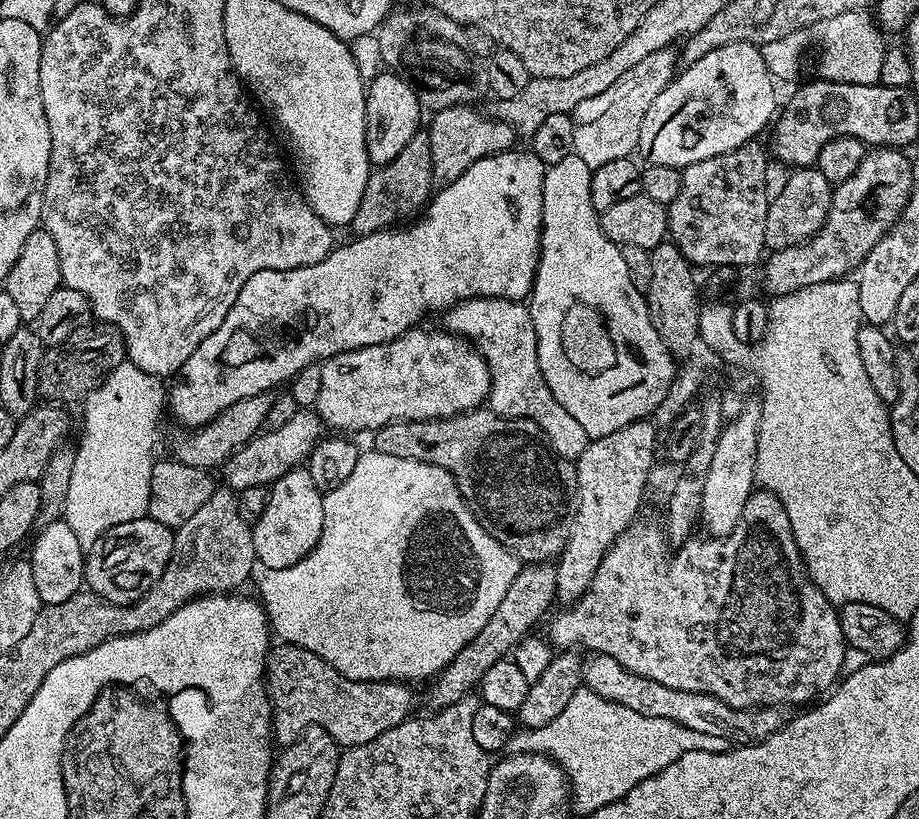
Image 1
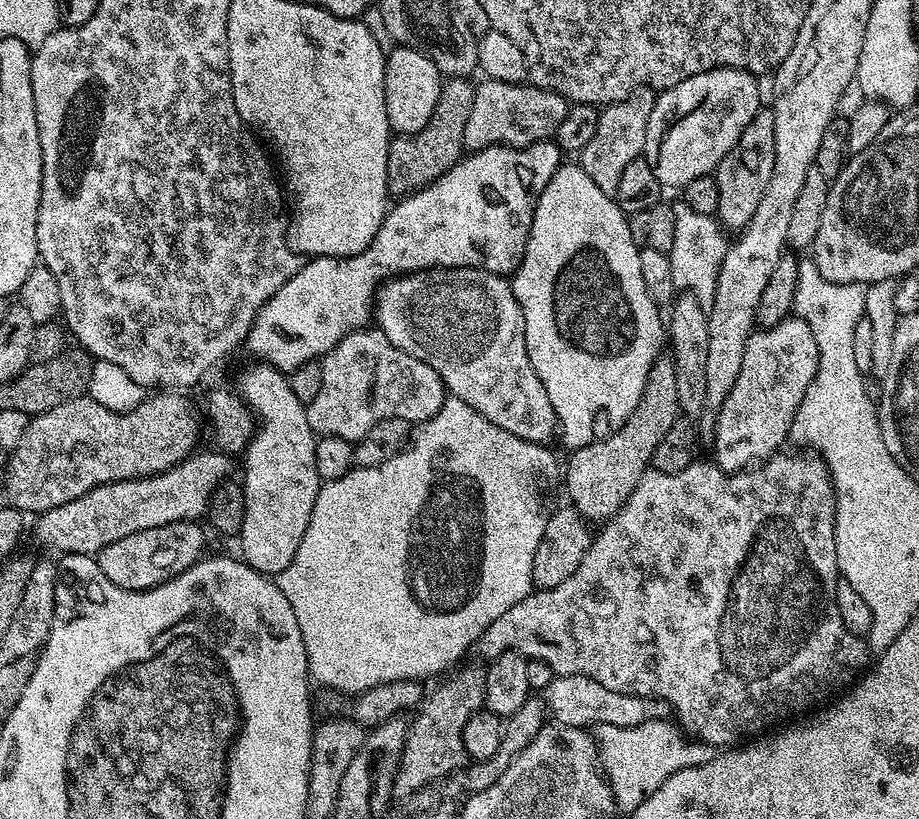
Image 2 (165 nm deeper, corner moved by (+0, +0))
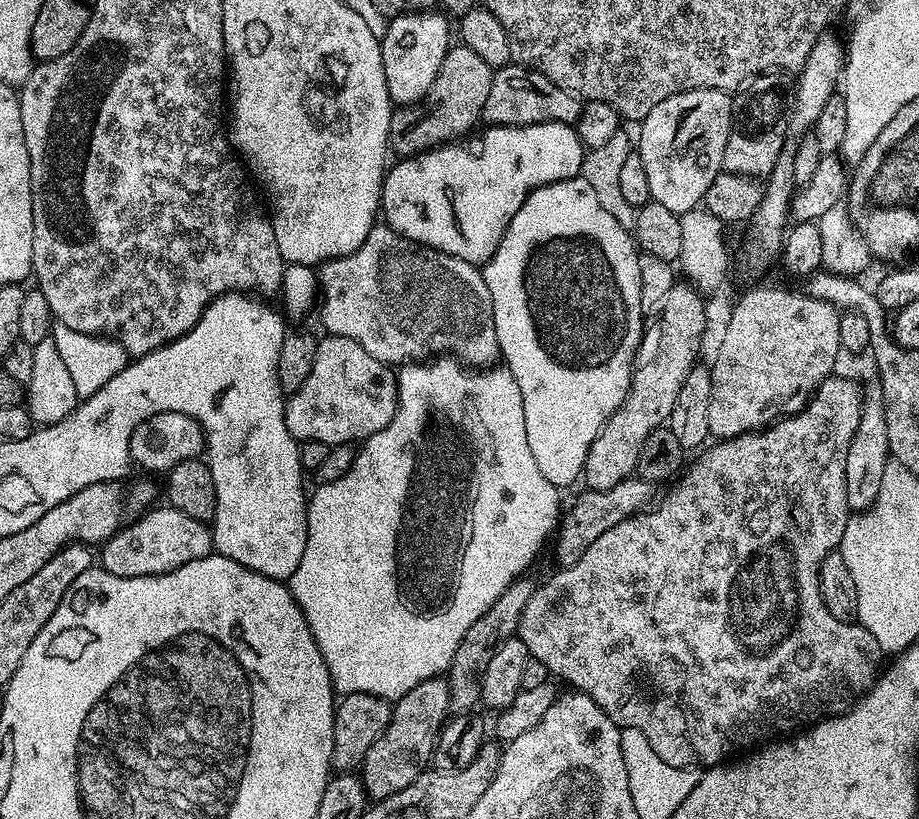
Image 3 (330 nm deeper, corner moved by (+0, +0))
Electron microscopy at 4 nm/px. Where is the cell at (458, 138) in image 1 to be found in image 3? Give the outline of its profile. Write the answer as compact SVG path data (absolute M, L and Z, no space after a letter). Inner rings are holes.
M513 62L493 71L490 94L486 97L486 106L482 106L480 118L485 125L497 128L517 128L550 122L575 125L581 107L580 97L573 92L562 90L562 86L550 82L550 78L533 68L525 68L523 64Z

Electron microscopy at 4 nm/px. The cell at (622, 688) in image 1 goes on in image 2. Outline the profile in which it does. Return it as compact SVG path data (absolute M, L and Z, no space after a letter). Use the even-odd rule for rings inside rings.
M582 674L569 676L553 675L548 688L543 689L542 699L546 705L546 712L552 716L557 725L565 728L591 729L598 724L610 726L638 726L647 720L658 720L669 715L670 709L665 700L651 700L645 696L631 696L618 694L614 690L606 690L602 682L594 682L594 678Z

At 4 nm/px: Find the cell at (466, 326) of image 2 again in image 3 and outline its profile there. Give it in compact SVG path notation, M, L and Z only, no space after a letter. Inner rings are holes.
M383 222L373 224L370 234L366 234L366 242L358 246L358 250L349 256L339 256L336 260L325 260L318 268L318 312L320 320L324 323L325 333L328 336L345 336L354 338L370 358L378 358L378 362L389 366L400 366L405 362L424 362L433 354L447 354L468 366L492 366L501 359L498 346L498 334L494 330L494 310L490 290L486 290L483 271L477 265L466 262L457 256L427 248L425 244L416 244L400 236L394 229Z

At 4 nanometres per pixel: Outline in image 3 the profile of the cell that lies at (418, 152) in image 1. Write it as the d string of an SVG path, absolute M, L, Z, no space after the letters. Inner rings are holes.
M449 47L442 66L438 66L438 78L434 78L434 86L430 86L428 93L416 104L405 104L393 111L388 135L391 151L400 158L417 156L467 137L481 123L482 106L486 106L486 97L490 94L493 71L474 50Z

